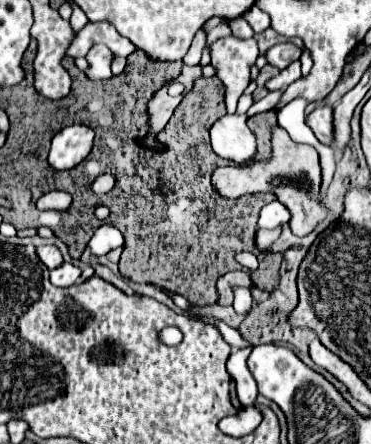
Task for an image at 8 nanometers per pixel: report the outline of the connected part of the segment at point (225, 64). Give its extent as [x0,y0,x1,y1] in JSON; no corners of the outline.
[208,35,258,113]

